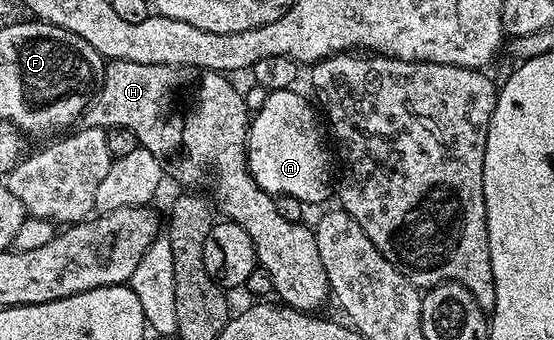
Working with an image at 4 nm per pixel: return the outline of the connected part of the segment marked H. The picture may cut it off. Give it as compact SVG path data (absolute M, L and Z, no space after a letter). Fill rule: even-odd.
M112 59L106 63L106 76L102 82L102 87L97 93L93 103L88 108L88 123L92 127L101 127L103 129L113 130L130 130L138 139L139 147L148 149L148 153L153 155L162 162L165 174L170 175L176 182L182 186L182 189L206 189L202 187L218 187L212 194L213 202L216 204L217 210L222 211L227 220L236 225L240 225L240 229L244 229L244 233L248 233L248 237L252 237L252 245L256 256L257 266L263 267L272 277L272 285L274 286L274 295L287 307L294 307L297 311L307 313L317 312L317 307L322 307L331 298L330 282L324 273L324 265L320 261L320 249L316 249L316 241L314 240L314 232L309 226L302 223L289 223L284 221L284 217L280 217L280 213L276 209L274 199L267 191L261 191L256 185L256 181L250 175L250 170L246 164L246 137L250 129L251 112L246 112L246 103L242 100L242 95L229 83L225 74L216 71L203 71L200 67L169 67L168 65L140 65L136 61L120 61Z

